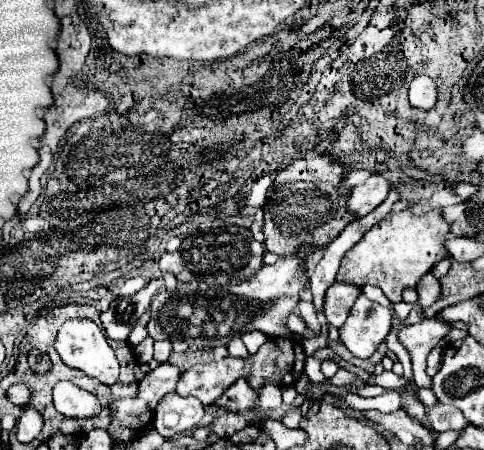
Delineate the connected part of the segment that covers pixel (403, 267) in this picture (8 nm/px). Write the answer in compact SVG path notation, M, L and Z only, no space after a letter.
M409 209L393 211L389 219L369 229L361 237L361 241L345 253L341 269L337 273L337 283L349 283L357 287L375 285L383 289L385 297L391 303L399 303L401 293L407 287L415 289L421 277L429 273L433 265L447 255L447 251L443 249L443 239L447 233L449 229L439 209L433 209L423 215L413 215Z

